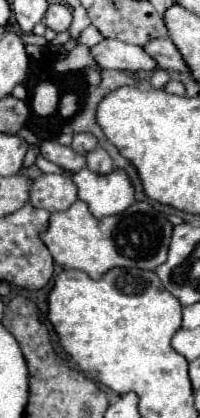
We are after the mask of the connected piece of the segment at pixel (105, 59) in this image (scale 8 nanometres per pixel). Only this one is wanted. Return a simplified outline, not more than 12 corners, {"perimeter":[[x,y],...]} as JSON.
{"perimeter":[[103,40],[91,54],[103,70],[157,68],[141,46]]}

